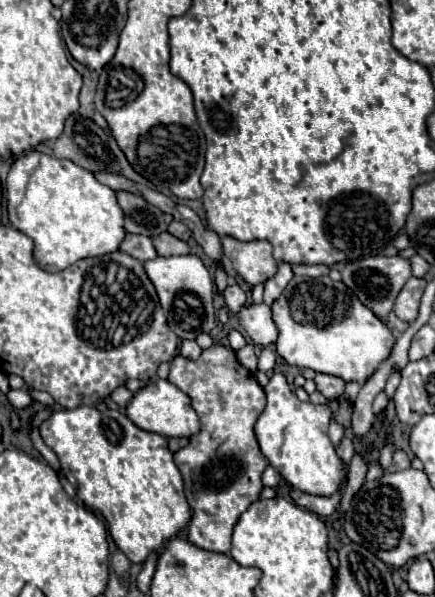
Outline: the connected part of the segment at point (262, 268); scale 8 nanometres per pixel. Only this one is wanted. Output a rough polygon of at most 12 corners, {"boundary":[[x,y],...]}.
{"boundary":[[223,237],[225,257],[249,283],[271,279],[279,263],[269,241]]}

